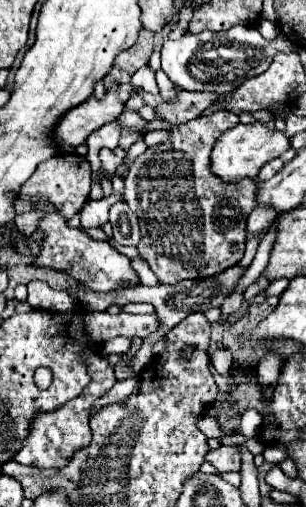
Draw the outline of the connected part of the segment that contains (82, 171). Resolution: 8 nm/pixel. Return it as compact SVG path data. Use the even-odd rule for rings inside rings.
M63 152L41 162L41 166L37 166L33 176L21 188L21 194L27 202L45 198L45 202L53 206L59 214L63 214L65 220L73 218L83 208L83 204L89 198L89 192L91 192L91 166L87 158L79 154L63 154Z

